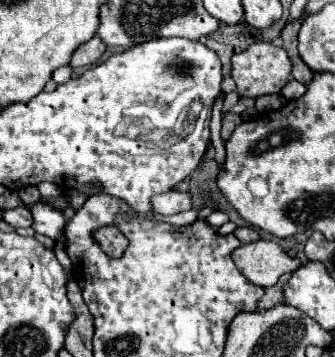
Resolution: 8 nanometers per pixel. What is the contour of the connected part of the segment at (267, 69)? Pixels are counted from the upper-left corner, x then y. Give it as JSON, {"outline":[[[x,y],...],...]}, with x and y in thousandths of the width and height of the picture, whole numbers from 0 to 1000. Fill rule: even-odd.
{"outline":[[[764,120],[693,160],[693,221],[716,272],[764,277],[782,266],[818,266],[836,261],[848,238],[872,227],[872,171],[836,132],[818,132],[806,120]]]}

